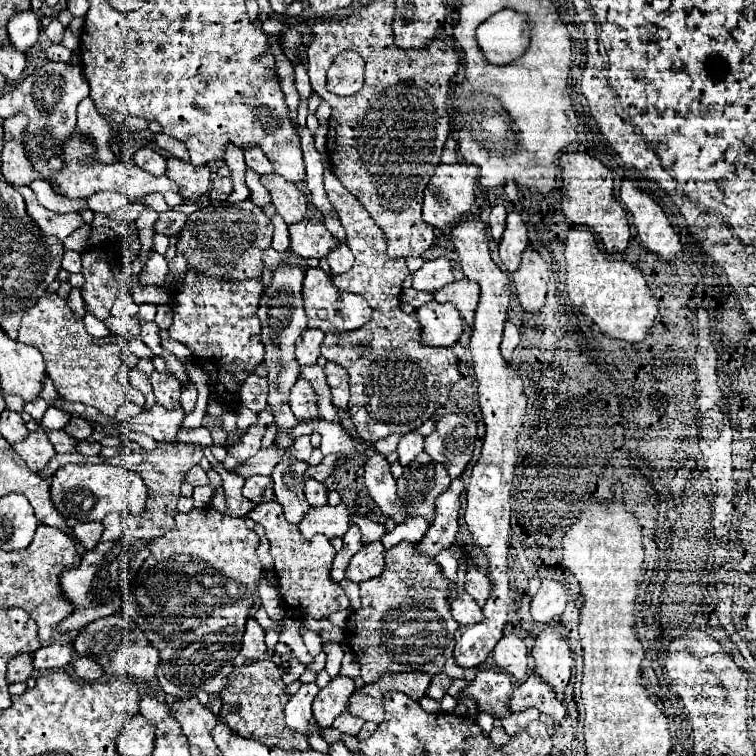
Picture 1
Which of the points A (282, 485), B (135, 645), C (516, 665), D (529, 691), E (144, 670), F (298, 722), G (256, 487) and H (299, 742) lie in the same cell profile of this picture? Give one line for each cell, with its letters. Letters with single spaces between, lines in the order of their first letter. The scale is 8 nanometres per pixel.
A
B E
C
D
F
G
H

